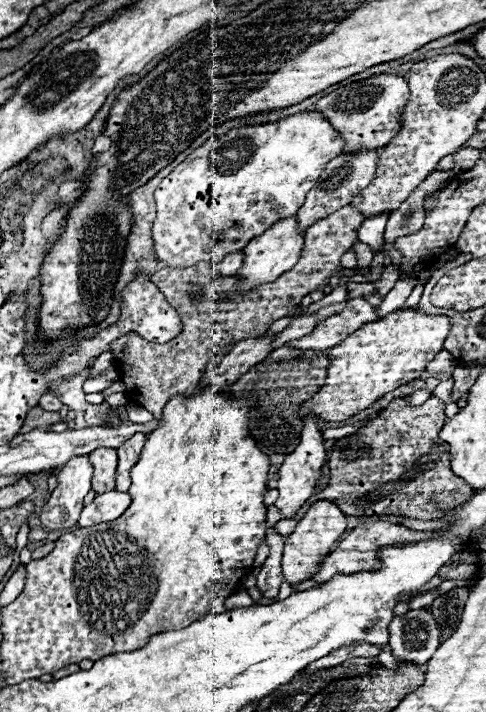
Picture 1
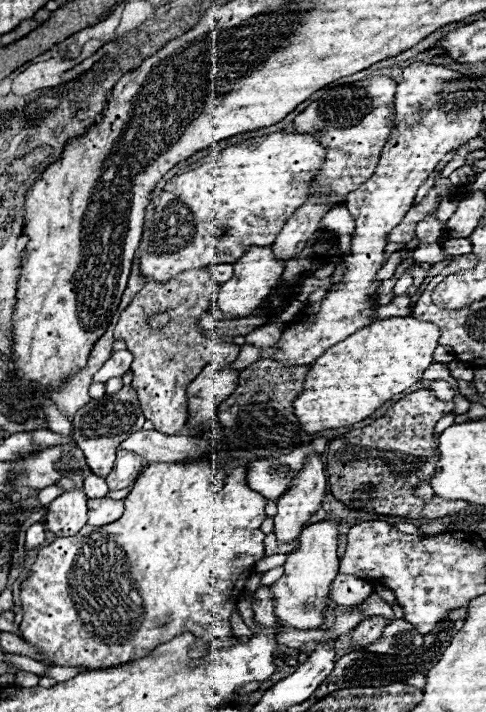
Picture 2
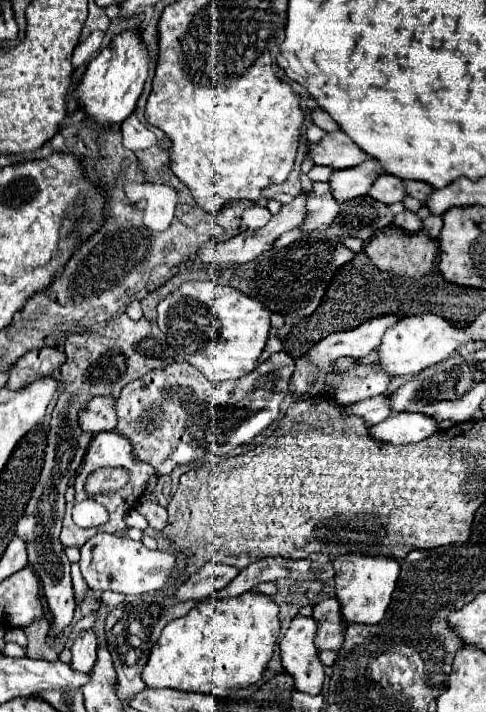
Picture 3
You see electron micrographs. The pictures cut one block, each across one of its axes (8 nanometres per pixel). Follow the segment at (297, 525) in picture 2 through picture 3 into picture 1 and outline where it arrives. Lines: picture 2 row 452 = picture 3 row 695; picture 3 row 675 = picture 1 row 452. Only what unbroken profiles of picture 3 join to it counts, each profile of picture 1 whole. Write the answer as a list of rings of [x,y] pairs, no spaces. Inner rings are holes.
[[[308,414],[304,418],[304,428],[300,434],[300,444],[294,448],[294,452],[286,454],[286,460],[282,462],[280,470],[278,470],[278,500],[276,500],[276,508],[280,508],[282,518],[292,518],[300,506],[312,496],[314,484],[322,474],[322,466],[326,460],[326,448],[324,448],[324,440],[322,440],[322,430],[318,428],[318,416],[316,414]]]

